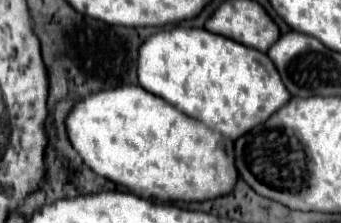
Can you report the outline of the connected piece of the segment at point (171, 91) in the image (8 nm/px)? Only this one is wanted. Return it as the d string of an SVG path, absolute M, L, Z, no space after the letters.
M173 26L173 28L163 28L147 36L143 46L139 46L137 80L139 80L139 86L149 90L151 94L165 98L169 104L177 106L183 114L203 122L211 130L231 140L239 138L243 132L251 130L253 126L265 122L275 110L279 110L287 102L287 98L291 98L291 94L283 86L281 76L277 74L267 54L253 50L249 46L243 46L231 38L211 34L203 28Z

